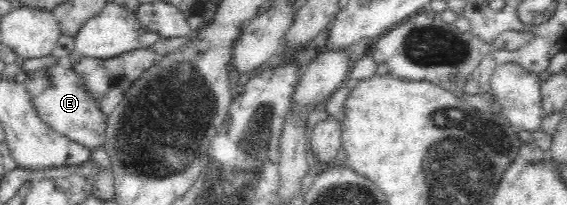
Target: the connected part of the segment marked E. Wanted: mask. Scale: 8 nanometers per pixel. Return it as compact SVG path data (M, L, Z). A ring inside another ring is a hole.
M56 59L53 65L45 65L45 68L29 74L23 84L39 117L46 121L51 129L89 149L104 146L108 117L99 106L99 100L93 98L86 89L85 81L74 72L74 65L61 65L61 61Z

